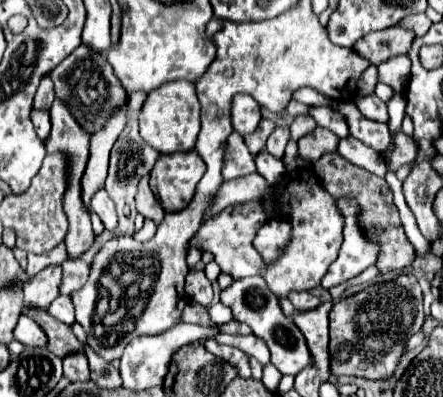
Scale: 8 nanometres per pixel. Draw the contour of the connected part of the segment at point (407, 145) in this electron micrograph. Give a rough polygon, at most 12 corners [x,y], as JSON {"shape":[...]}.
{"shape":[[399,130],[395,132],[395,150],[387,168],[395,172],[411,164],[417,154],[413,140]]}

